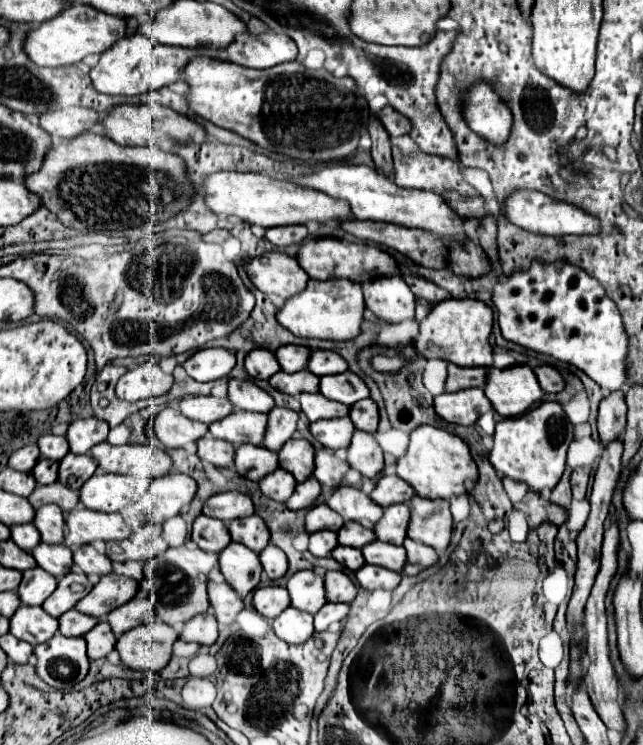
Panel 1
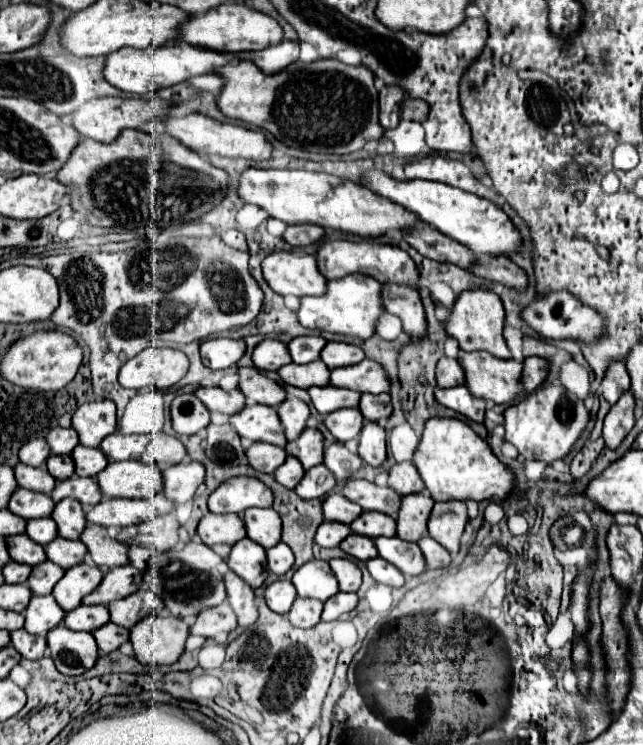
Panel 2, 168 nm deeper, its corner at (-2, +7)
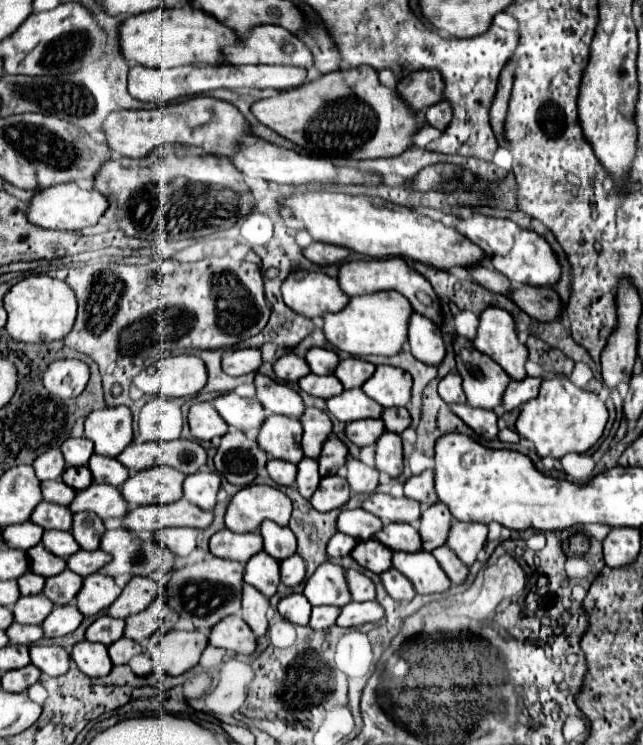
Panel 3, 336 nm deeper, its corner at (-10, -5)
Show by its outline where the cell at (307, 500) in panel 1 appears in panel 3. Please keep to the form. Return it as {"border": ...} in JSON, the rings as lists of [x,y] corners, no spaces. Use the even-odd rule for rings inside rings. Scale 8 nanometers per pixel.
{"border":[[[334,474],[334,476],[324,476],[320,480],[318,490],[310,498],[310,504],[318,512],[330,512],[334,508],[342,508],[348,500],[350,500],[350,486],[342,476]]]}

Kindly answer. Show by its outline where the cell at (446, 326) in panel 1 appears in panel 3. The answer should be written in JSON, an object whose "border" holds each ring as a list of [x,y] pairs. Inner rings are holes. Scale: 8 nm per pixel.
{"border":[[[486,308],[480,314],[480,328],[474,346],[498,362],[512,380],[524,380],[524,364],[528,360],[528,348],[518,342],[514,318],[502,308]]]}

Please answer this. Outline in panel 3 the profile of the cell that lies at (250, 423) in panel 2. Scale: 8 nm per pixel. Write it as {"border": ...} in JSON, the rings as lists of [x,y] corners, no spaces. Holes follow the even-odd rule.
{"border":[[[268,416],[258,434],[258,444],[270,458],[290,460],[292,464],[298,464],[304,458],[300,442],[302,422],[288,416]]]}

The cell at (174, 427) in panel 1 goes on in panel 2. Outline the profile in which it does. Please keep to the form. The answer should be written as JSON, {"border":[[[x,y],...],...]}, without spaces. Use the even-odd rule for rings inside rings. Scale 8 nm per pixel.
{"border":[[[194,394],[176,396],[170,404],[170,418],[174,432],[184,436],[196,434],[210,424],[208,408],[198,398],[194,398]]]}

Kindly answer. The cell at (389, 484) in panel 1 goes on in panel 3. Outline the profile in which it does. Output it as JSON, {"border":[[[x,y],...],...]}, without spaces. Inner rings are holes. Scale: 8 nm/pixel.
{"border":[[[424,470],[418,476],[412,476],[404,484],[404,494],[412,500],[418,500],[424,506],[432,506],[438,502],[438,496],[434,492],[434,472]]]}

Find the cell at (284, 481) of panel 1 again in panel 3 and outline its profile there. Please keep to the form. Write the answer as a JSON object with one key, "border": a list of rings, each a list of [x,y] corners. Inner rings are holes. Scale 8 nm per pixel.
{"border":[[[302,458],[302,462],[298,464],[298,478],[296,478],[296,486],[300,494],[310,498],[318,488],[318,484],[320,484],[318,462],[314,458]]]}

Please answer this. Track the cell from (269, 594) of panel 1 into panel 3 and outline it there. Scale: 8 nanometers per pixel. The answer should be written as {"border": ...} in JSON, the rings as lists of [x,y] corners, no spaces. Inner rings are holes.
{"border":[[[290,594],[290,596],[282,598],[280,604],[278,604],[278,612],[286,620],[290,620],[294,624],[302,624],[302,626],[308,624],[310,610],[312,610],[312,606],[310,606],[310,602],[306,600],[304,594]]]}

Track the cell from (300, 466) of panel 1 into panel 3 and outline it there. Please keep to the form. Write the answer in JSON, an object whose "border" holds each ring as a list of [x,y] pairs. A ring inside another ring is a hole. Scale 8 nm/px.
{"border":[[[330,436],[330,438],[324,442],[322,454],[320,454],[320,458],[318,458],[318,462],[320,462],[320,476],[336,474],[336,472],[346,464],[346,458],[348,458],[348,448],[346,448],[346,444],[344,444],[340,438]]]}

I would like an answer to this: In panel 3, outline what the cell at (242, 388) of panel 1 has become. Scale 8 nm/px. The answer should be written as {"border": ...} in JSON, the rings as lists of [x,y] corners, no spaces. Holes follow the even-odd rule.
{"border":[[[260,372],[256,374],[256,392],[262,406],[272,414],[300,418],[304,412],[304,402],[296,390],[286,384],[278,384]]]}

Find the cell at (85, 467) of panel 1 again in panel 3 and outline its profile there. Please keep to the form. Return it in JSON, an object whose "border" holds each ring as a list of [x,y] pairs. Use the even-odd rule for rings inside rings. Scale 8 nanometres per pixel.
{"border":[[[94,454],[90,458],[88,468],[90,468],[92,476],[94,476],[94,482],[98,482],[98,484],[114,484],[114,486],[120,486],[130,476],[128,468],[124,464],[120,464],[116,458],[98,456],[98,454]]]}

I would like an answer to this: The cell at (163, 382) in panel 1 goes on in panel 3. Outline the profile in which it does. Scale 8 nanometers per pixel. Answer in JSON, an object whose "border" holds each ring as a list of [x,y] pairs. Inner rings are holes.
{"border":[[[168,356],[144,370],[134,384],[144,394],[180,398],[198,394],[206,386],[206,366],[198,356]]]}

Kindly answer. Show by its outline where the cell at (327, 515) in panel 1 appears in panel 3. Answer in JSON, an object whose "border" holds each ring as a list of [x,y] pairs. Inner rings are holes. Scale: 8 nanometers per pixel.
{"border":[[[364,508],[342,510],[338,516],[338,530],[356,540],[370,540],[376,532],[382,530],[382,522]]]}

